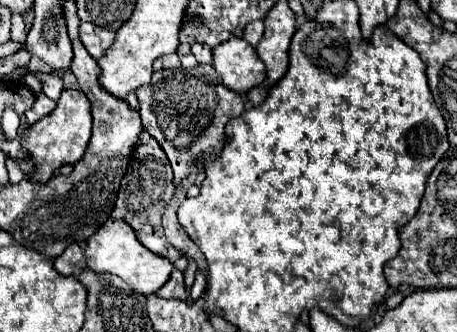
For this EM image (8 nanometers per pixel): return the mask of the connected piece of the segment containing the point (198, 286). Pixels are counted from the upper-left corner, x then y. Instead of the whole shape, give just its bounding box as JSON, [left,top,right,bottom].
[190,270,208,301]

